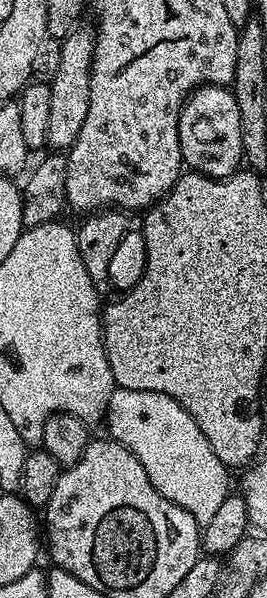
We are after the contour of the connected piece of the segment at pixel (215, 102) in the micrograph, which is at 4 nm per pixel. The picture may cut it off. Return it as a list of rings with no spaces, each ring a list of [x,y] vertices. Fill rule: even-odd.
[[[203,85],[186,101],[179,116],[179,142],[183,164],[188,170],[203,173],[206,177],[229,177],[244,164],[241,147],[241,111],[237,111],[237,99],[230,88],[222,85]]]

